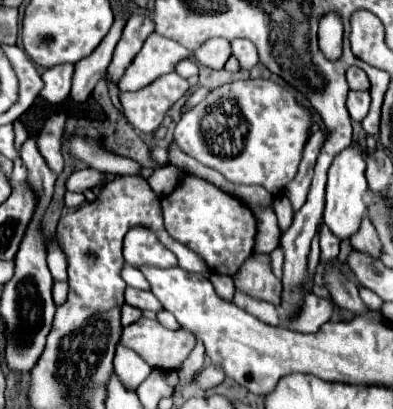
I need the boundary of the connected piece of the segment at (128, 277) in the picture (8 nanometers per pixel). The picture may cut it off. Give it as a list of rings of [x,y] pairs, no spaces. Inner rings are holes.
[[[126,265],[126,267],[122,269],[122,279],[124,279],[130,287],[134,287],[134,289],[148,289],[148,287],[150,287],[150,283],[146,283],[146,277],[142,275],[142,271],[140,271],[140,269],[134,269],[134,267],[130,267],[130,265]]]

